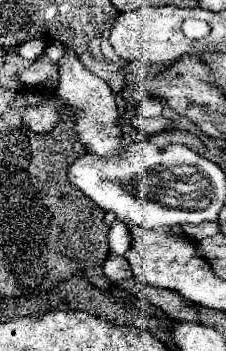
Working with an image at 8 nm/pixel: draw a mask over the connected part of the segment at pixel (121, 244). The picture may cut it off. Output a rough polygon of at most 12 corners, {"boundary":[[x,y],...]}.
{"boundary":[[112,222],[106,238],[112,252],[122,256],[130,246],[126,228]]}

